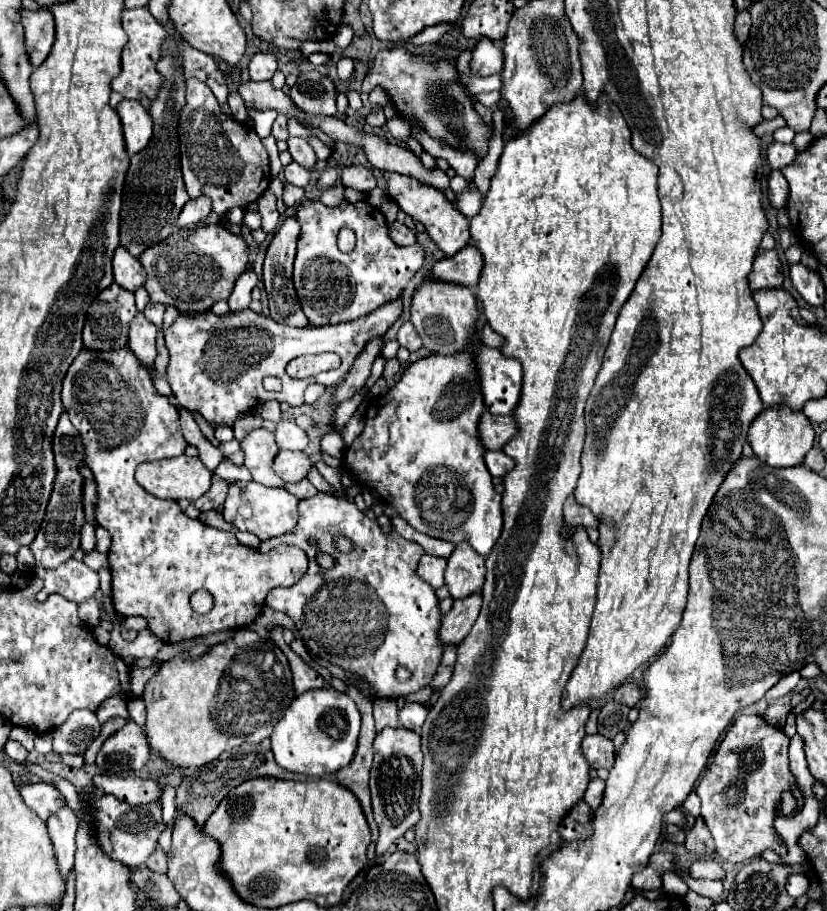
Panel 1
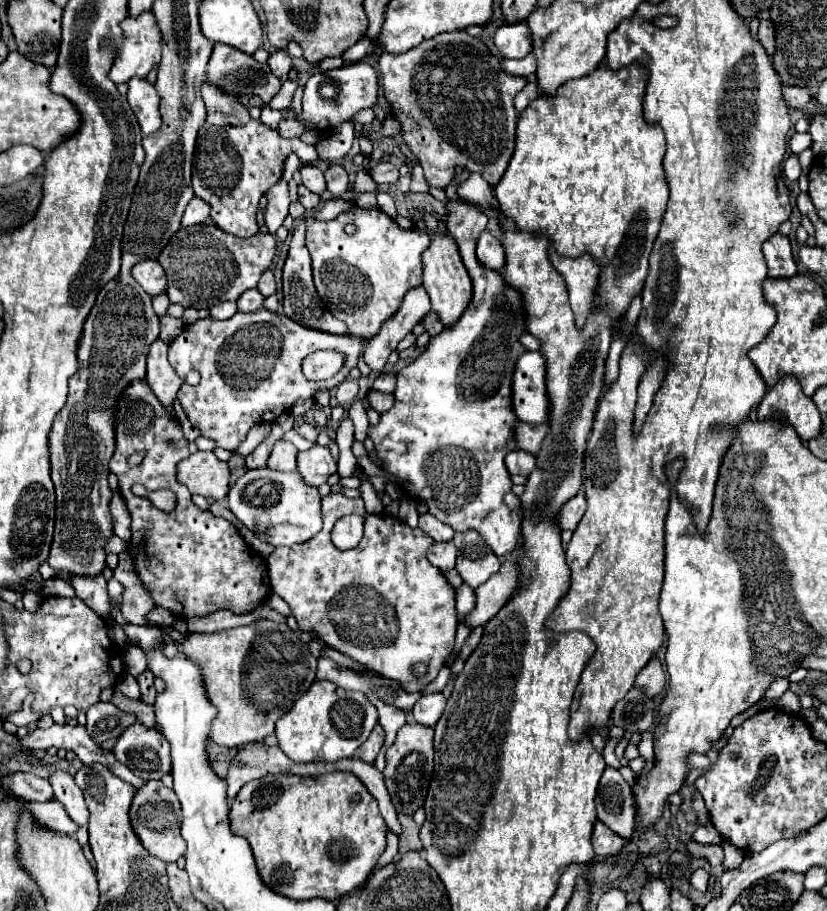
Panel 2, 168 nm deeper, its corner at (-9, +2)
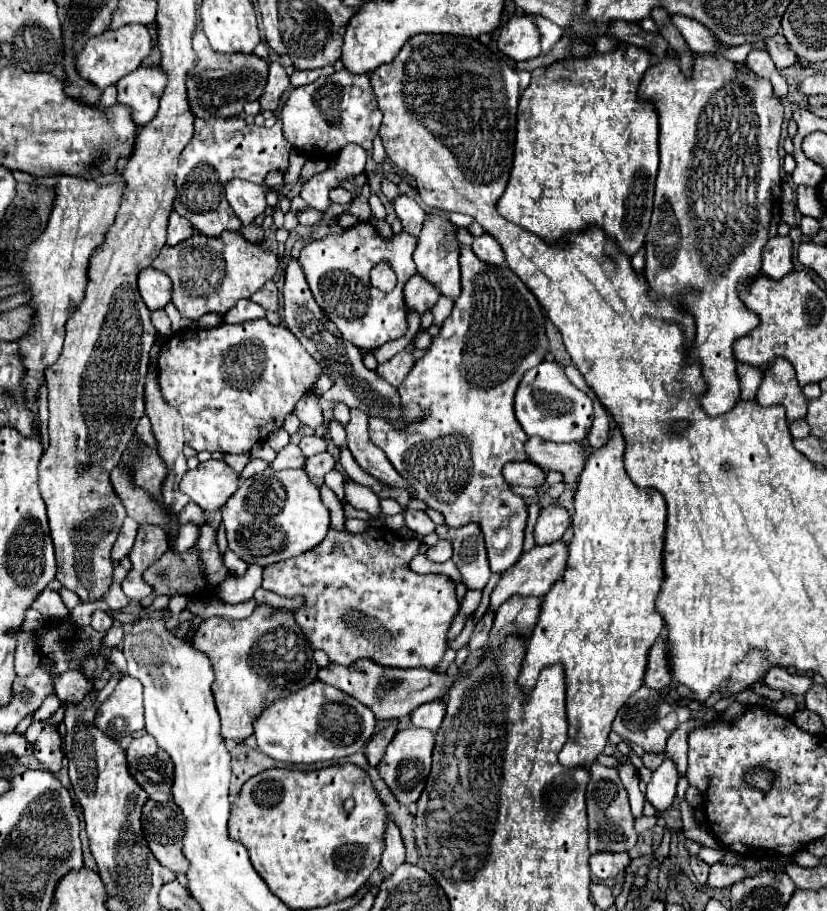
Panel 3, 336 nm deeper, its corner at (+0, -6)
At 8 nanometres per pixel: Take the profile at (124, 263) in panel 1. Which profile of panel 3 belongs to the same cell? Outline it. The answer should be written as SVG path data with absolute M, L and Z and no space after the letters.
M152 267L140 273L138 289L150 311L164 309L172 299L172 281L166 277L166 273L156 271Z

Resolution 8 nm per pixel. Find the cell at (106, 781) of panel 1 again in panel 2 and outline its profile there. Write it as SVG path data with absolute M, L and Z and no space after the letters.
M53 725L45 731L35 729L31 735L21 737L21 745L31 749L31 751L47 749L47 747L67 749L67 751L73 751L85 765L93 765L93 763L105 765L113 775L121 777L123 781L127 781L135 789L141 789L141 785L145 785L145 781L141 781L141 777L137 777L133 771L125 769L125 765L121 765L113 757L113 753L99 749L81 725L75 725L75 727L71 727L71 725Z

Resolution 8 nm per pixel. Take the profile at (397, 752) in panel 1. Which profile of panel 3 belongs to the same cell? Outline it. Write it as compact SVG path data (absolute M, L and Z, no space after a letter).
M408 727L404 731L398 731L394 741L388 745L386 755L378 763L378 773L386 781L386 785L392 789L392 793L398 797L400 803L410 805L418 801L426 785L426 779L430 775L432 749L434 749L434 733L428 729L418 729L418 727Z

